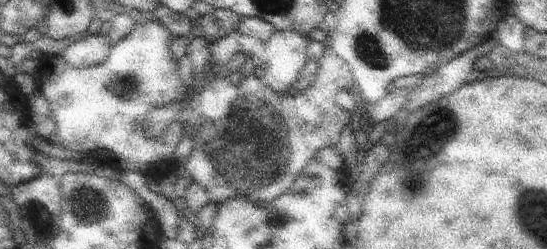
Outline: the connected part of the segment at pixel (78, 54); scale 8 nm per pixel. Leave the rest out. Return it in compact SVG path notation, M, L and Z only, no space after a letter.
M100 33L86 34L71 40L59 56L73 68L82 69L101 64L109 56L112 42L108 35Z

